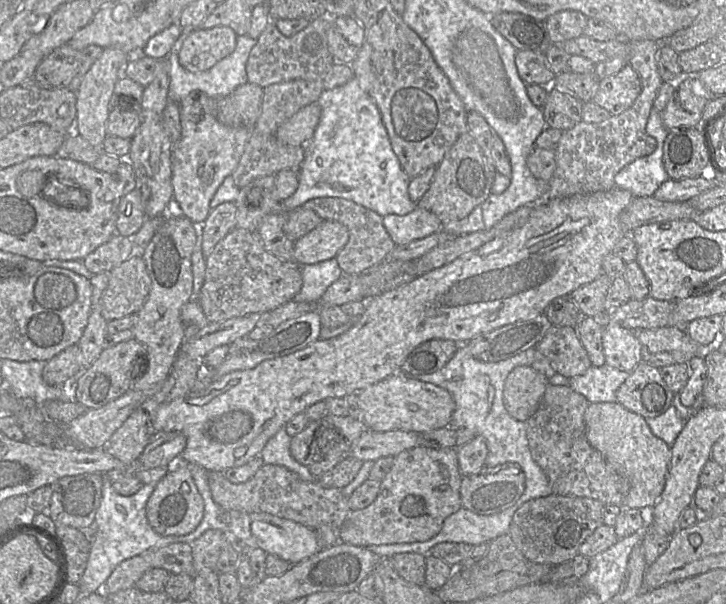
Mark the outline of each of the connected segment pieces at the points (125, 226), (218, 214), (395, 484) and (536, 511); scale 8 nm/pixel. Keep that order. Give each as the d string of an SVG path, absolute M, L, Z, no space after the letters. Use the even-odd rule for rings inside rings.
M135 189L125 195L120 202L116 233L132 238L141 229L145 220L142 198L140 192Z
M235 202L221 203L210 211L205 222L199 226L199 249L205 259L211 254L216 244L236 228L236 217Z
M416 446L394 457L393 465L381 481L377 498L369 506L351 511L338 530L339 542L367 547L371 545L425 542L441 531L444 520L461 507L460 486L462 474L459 469L457 448L427 448Z
M551 494L531 499L516 511L508 533L517 548L530 561L560 565L574 559L586 539L604 525L605 508L606 505L601 501L587 497Z

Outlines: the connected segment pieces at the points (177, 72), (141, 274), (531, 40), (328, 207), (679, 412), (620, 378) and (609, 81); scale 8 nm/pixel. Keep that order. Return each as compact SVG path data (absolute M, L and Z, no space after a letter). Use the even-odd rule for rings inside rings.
M249 35L238 36L234 51L203 72L186 70L179 63L177 52L171 51L166 58L169 64L169 101L174 101L180 105L181 101L192 93L204 93L215 99L228 96L237 87L248 82L246 66L250 52L256 43L257 39L253 39Z
M141 254L112 269L102 295L102 316L109 322L137 314L151 290L151 278Z
M498 12L490 15L493 27L514 48L545 54L551 45L545 20L518 12Z
M320 197L305 202L302 207L315 211L322 220L337 221L348 229L348 242L336 255L343 274L360 274L379 264L386 259L395 246L384 227L383 217L351 200L339 197Z
M675 393L673 404L665 413L646 420L652 433L672 447L691 415L691 409L681 403L680 393Z
M607 364L601 367L592 365L584 374L571 378L556 373L548 380L548 383L568 385L582 394L589 403L616 402L616 391L630 373Z
M627 63L619 72L599 81L592 101L617 116L630 108L642 89L638 73Z

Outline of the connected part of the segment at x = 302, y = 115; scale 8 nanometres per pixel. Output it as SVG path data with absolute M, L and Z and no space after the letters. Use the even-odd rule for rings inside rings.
M318 102L300 109L277 130L277 139L283 145L305 146L313 137L321 116Z

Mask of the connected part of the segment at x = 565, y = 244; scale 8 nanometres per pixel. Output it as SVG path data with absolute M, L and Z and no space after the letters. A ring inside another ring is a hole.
M613 187L604 192L540 201L539 203L536 203L528 220L521 227L493 238L478 248L459 256L448 264L419 275L407 284L370 298L366 301L366 309L363 314L347 332L331 339L318 339L301 350L286 356L265 360L254 368L233 371L221 378L210 379L210 384L207 390L204 391L203 396L187 396L185 398L176 399L167 405L163 405L157 411L154 419L154 429L156 433L173 431L183 433L186 437L186 446L180 454L180 459L189 464L201 466L207 471L222 473L229 468L242 466L254 457L260 455L268 440L283 428L295 415L304 412L309 406L319 401L332 398L345 398L351 394L358 393L367 386L373 385L400 372L400 368L407 356L420 344L431 339L453 340L459 344L467 343L479 335L489 333L502 326L536 317L537 315L542 314L547 305L554 299L562 296L569 296L574 290L592 282L602 274L602 261L604 257L613 252L616 243L625 234L620 226L619 215L633 198L634 196L628 190Z

